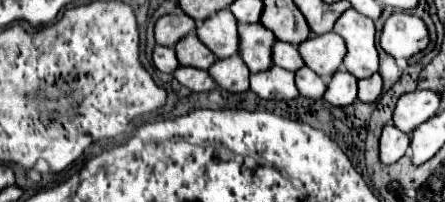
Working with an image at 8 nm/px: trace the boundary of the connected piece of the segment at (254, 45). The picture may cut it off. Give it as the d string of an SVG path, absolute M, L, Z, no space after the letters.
M239 23L239 57L245 61L251 73L267 69L271 65L271 47L273 47L273 33L265 29L261 23L243 25Z

